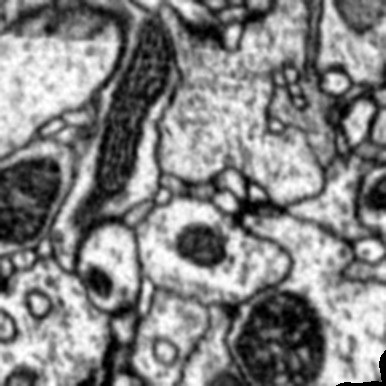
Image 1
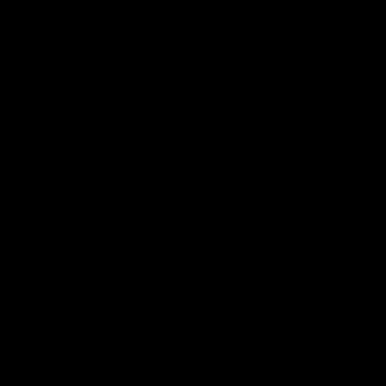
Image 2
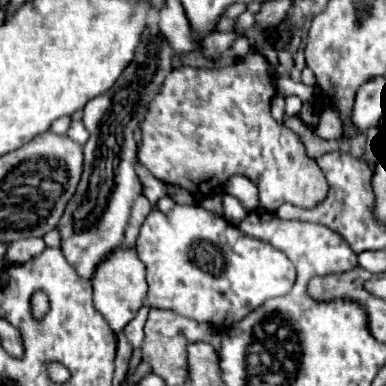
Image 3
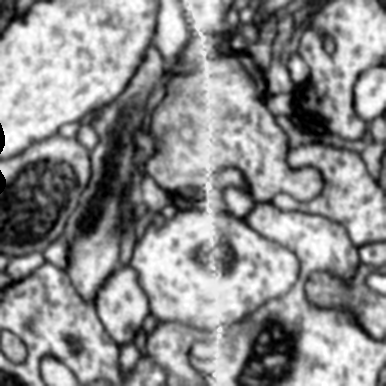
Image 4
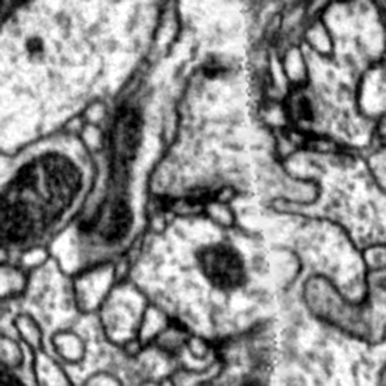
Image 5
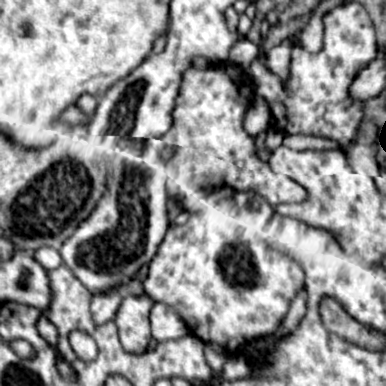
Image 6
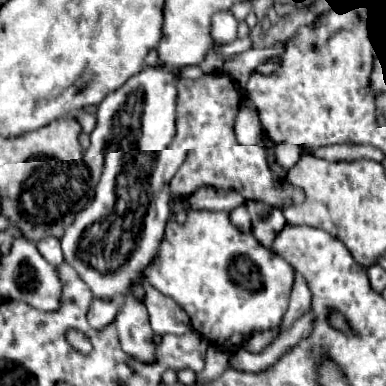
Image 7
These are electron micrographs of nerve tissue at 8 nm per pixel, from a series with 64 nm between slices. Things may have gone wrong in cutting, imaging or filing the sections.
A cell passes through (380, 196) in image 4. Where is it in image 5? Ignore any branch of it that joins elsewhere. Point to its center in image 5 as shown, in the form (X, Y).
(349, 197)

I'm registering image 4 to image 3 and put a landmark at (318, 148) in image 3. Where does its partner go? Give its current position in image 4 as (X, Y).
(314, 141)

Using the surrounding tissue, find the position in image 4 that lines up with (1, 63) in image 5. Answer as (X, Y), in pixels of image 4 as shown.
(5, 67)

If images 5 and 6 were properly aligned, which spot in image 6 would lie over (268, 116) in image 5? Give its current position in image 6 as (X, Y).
(261, 112)

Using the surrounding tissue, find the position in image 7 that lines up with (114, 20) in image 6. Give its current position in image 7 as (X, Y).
(109, 29)

